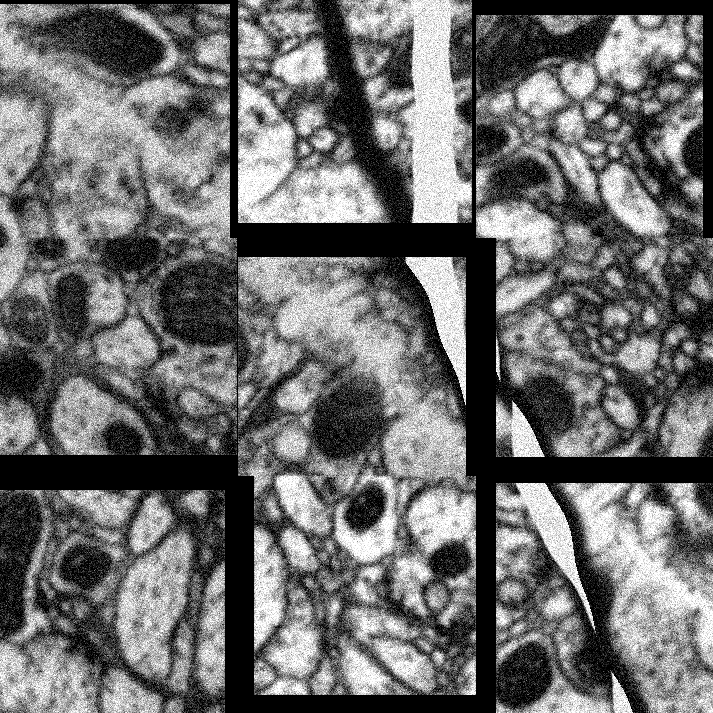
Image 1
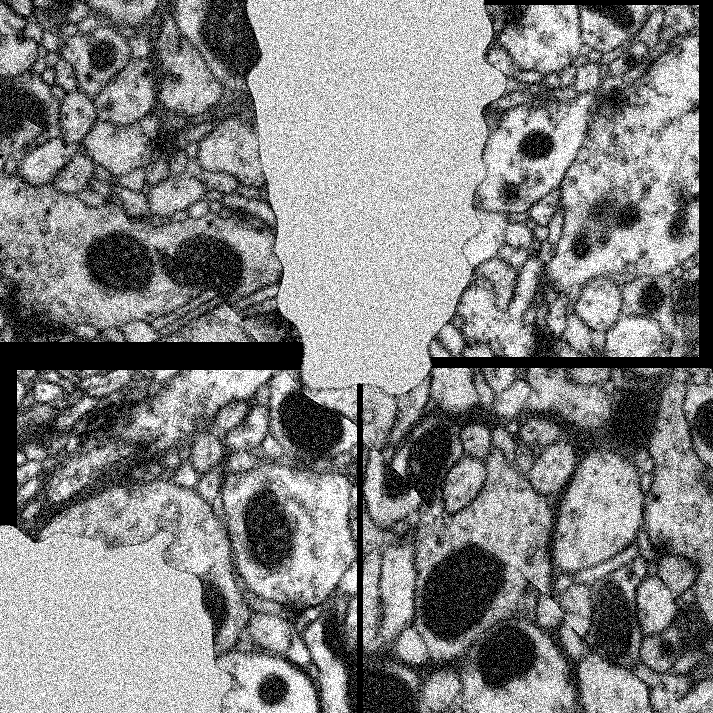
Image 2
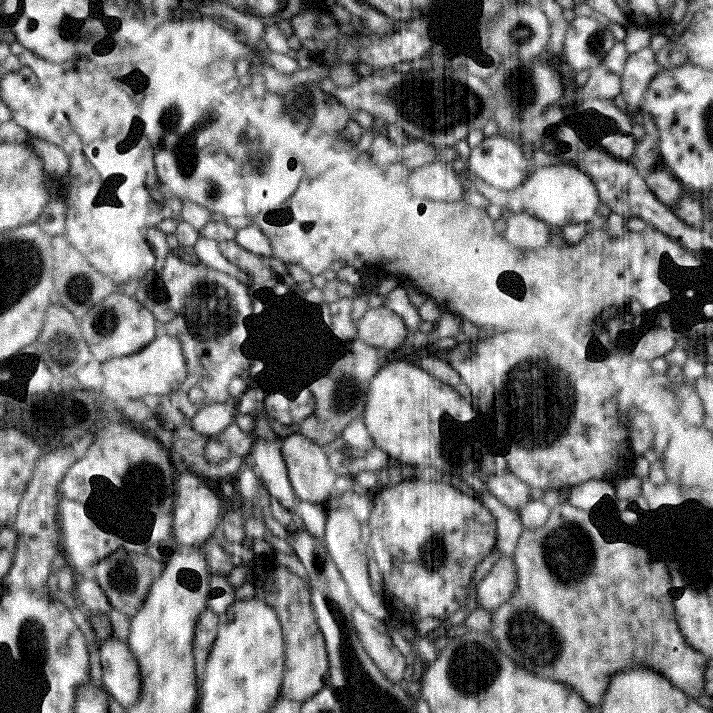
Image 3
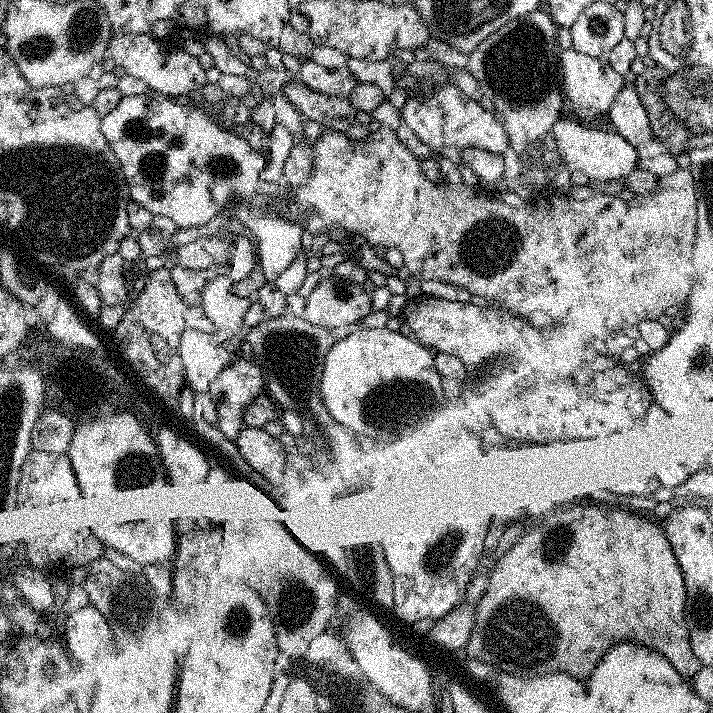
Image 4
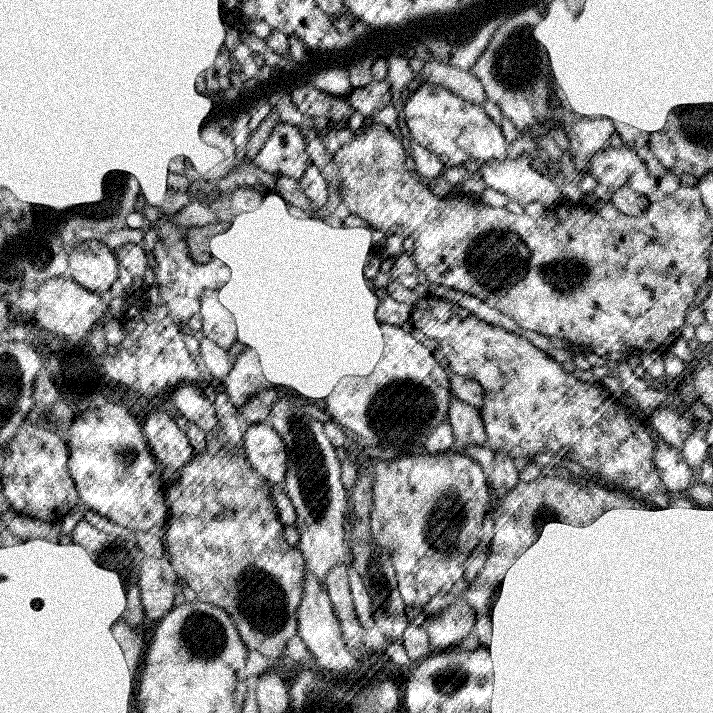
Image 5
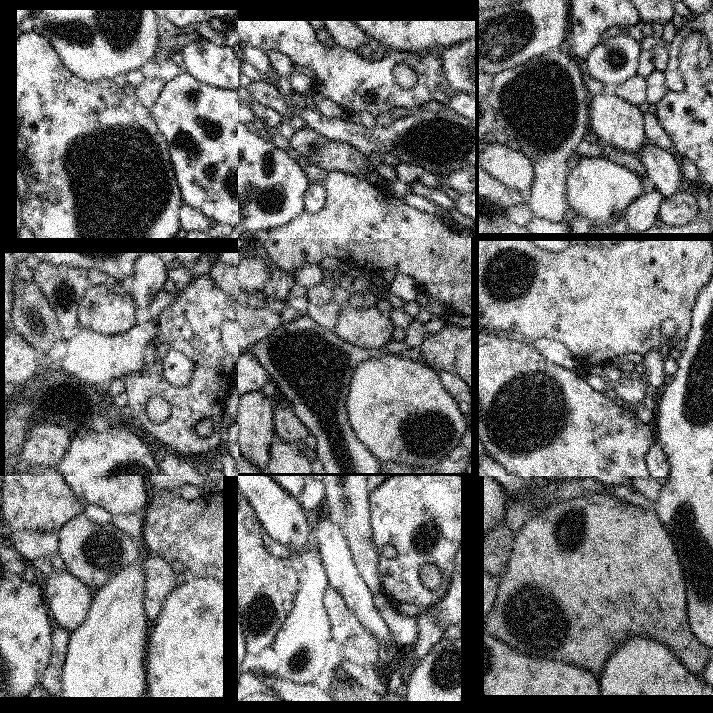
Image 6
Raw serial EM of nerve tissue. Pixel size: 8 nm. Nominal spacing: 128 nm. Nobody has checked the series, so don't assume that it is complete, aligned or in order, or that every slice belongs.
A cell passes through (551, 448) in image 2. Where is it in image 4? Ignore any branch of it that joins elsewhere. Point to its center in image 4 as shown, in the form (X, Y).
(186, 467)

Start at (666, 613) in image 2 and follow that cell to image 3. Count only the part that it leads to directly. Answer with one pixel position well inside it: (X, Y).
(121, 677)

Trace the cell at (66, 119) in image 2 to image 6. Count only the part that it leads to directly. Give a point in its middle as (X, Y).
(662, 168)

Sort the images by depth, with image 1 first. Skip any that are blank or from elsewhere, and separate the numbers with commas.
1, 3, 6, 4, 5, 2

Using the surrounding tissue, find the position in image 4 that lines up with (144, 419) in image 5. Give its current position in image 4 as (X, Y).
(159, 431)

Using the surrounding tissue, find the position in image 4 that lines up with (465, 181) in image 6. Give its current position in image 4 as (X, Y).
(451, 128)

